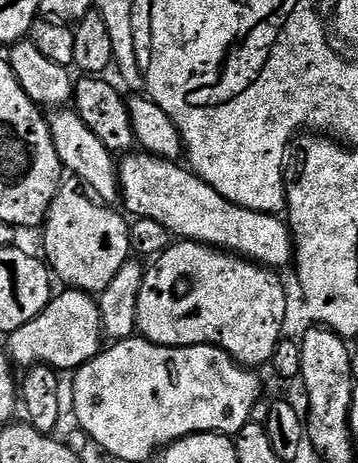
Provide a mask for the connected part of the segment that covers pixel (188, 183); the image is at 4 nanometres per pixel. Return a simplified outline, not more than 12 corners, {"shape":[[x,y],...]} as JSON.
{"shape":[[121,157],[120,196],[194,240],[282,270],[281,215],[240,208],[189,167]]}

